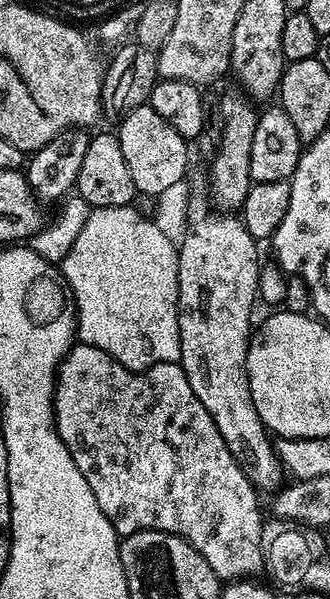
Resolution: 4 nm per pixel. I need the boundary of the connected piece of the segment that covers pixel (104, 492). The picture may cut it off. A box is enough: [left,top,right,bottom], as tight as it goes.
[55,342,265,582]

